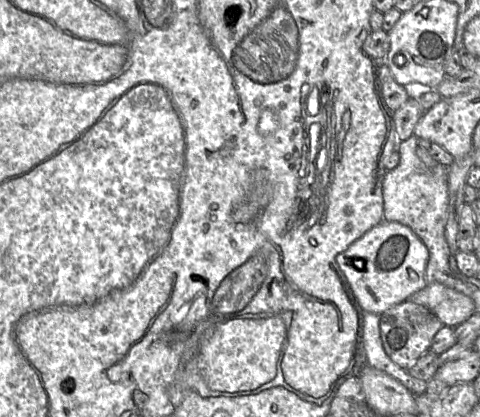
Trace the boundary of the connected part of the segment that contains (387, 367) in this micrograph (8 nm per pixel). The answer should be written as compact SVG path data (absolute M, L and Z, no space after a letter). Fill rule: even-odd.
M364 312L363 347L367 365L383 371L402 383L412 394L424 394L427 382L411 377L385 353L380 335L380 315Z

